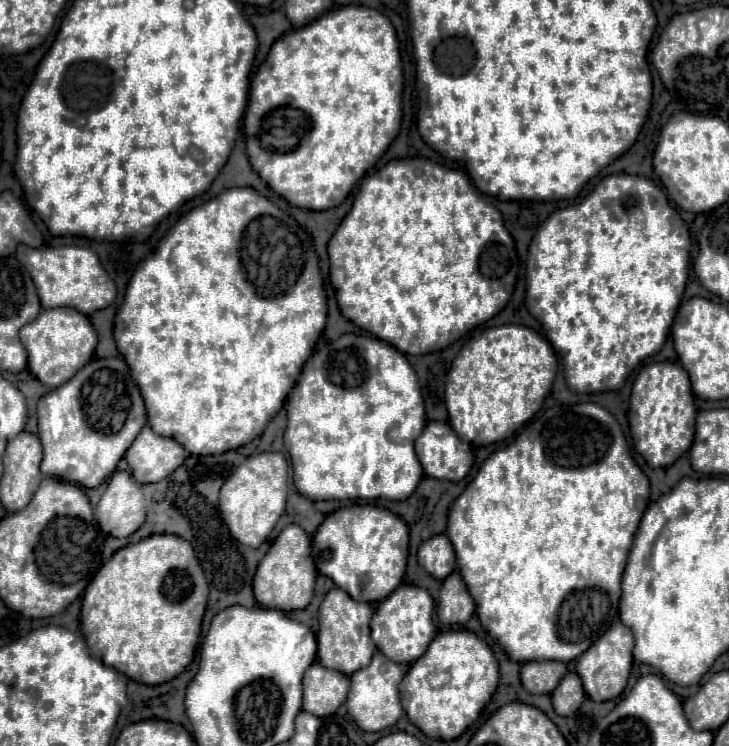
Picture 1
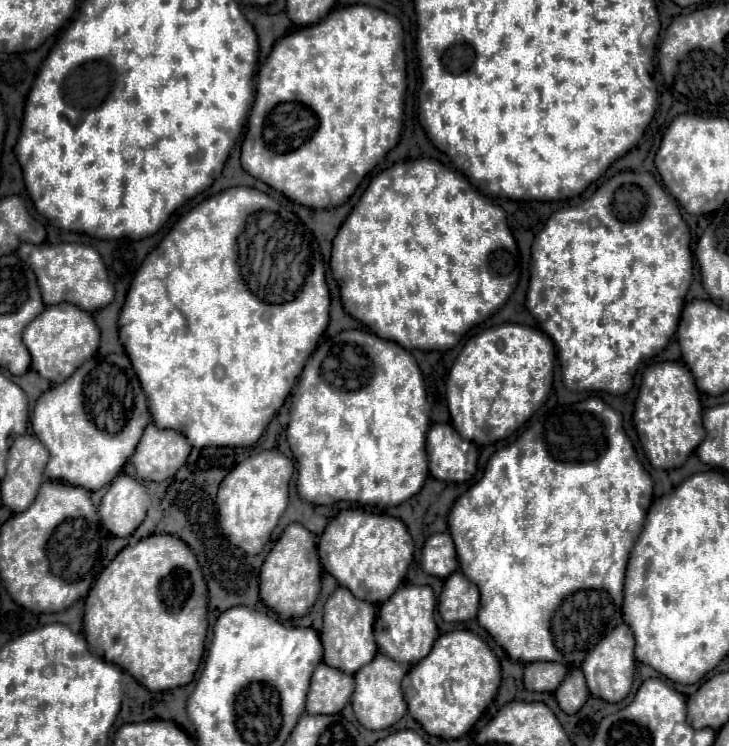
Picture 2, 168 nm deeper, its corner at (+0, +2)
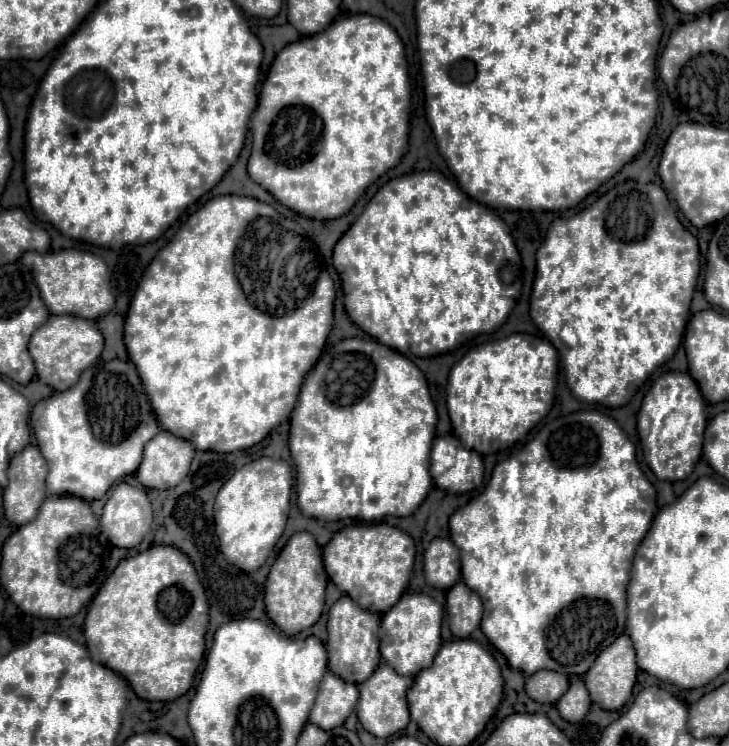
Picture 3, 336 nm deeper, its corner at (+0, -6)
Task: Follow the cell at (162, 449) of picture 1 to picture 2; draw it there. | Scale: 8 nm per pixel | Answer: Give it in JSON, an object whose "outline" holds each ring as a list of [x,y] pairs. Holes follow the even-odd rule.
{"outline":[[[150,422],[132,456],[136,476],[154,482],[172,478],[184,466],[190,448],[192,446],[184,434],[176,430],[160,430]]]}

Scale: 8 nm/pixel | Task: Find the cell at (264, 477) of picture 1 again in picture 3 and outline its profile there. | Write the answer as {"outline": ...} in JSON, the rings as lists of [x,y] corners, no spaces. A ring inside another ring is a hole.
{"outline":[[[260,458],[244,468],[240,468],[226,484],[220,488],[214,504],[216,534],[220,540],[220,550],[224,558],[238,568],[252,572],[258,570],[278,538],[284,532],[288,518],[288,502],[292,490],[292,472],[284,460]]]}

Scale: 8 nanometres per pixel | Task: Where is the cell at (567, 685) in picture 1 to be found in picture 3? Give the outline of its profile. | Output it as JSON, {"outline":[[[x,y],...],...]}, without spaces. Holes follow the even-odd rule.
{"outline":[[[580,678],[572,680],[568,692],[556,702],[556,708],[566,722],[580,722],[586,716],[590,708],[590,696]]]}

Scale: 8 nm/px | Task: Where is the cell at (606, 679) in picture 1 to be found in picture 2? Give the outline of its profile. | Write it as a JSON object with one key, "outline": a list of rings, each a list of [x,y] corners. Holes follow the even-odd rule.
{"outline":[[[620,624],[608,636],[604,636],[604,640],[600,640],[600,644],[596,644],[596,648],[592,648],[592,652],[584,658],[582,672],[586,676],[588,690],[590,690],[592,696],[602,698],[606,702],[620,702],[632,690],[634,666],[636,666],[636,660],[634,660],[632,630],[626,624]]]}

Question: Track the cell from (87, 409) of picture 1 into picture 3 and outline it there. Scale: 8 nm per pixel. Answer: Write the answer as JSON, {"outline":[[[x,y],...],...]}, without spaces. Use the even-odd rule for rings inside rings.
{"outline":[[[112,360],[110,368],[92,366],[84,370],[72,388],[40,400],[32,410],[30,424],[50,468],[48,494],[74,494],[88,502],[104,498],[114,482],[134,474],[144,444],[160,432],[136,366],[124,360]]]}

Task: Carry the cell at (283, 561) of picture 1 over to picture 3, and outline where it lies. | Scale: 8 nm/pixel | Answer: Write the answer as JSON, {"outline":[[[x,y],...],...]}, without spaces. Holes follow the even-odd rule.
{"outline":[[[296,532],[278,554],[266,580],[264,604],[266,604],[268,618],[288,636],[294,636],[310,628],[312,624],[318,622],[322,614],[326,582],[328,582],[328,576],[324,572],[322,552],[320,552],[320,546],[316,548],[314,536],[308,532]],[[316,552],[318,552],[318,560],[316,560]]]}

